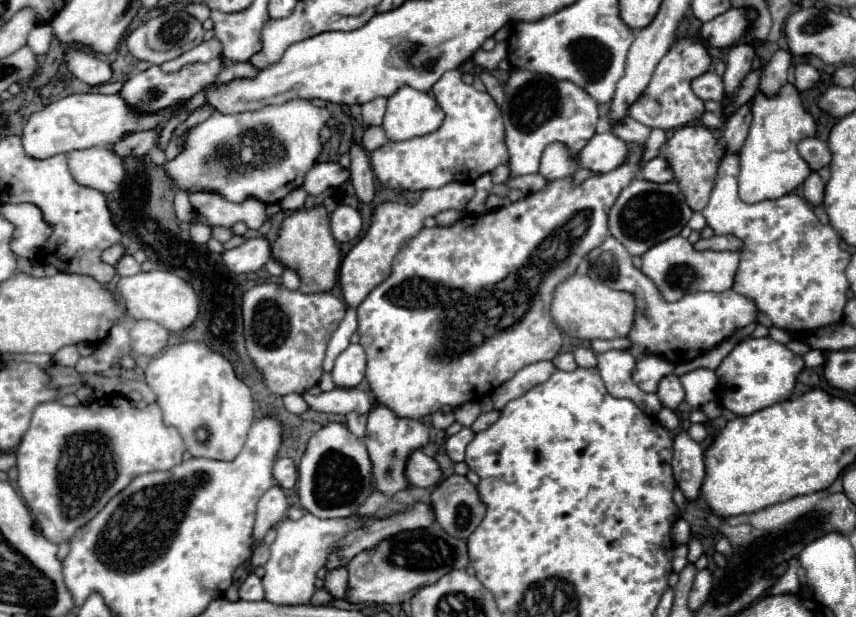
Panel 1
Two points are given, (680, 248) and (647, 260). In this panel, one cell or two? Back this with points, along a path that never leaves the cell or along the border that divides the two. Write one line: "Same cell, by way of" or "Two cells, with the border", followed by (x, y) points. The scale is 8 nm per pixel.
Same cell, by way of (664, 250)

